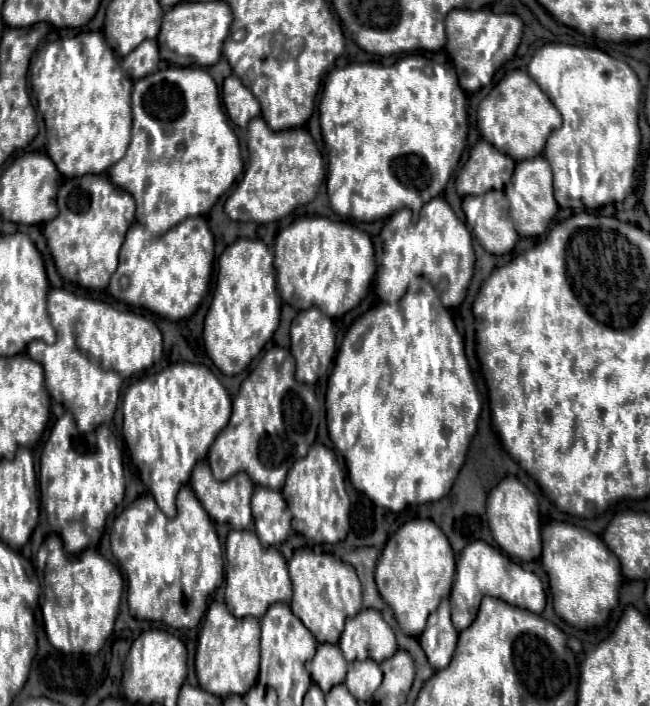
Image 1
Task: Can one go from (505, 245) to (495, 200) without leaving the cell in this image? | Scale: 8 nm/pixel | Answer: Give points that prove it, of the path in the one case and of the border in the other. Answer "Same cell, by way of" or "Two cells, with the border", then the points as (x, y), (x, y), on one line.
Same cell, by way of (490, 223)

